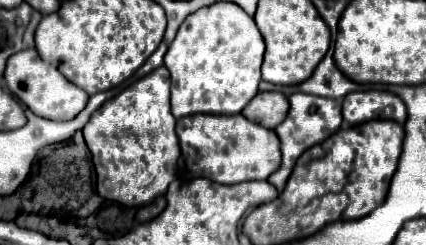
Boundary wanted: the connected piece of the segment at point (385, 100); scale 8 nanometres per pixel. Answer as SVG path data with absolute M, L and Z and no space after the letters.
M351 92L343 100L343 118L351 126L369 120L395 120L403 124L407 120L407 108L403 100L391 92Z

